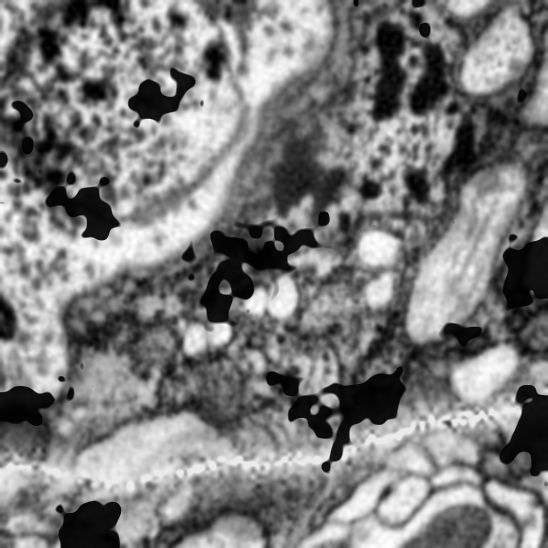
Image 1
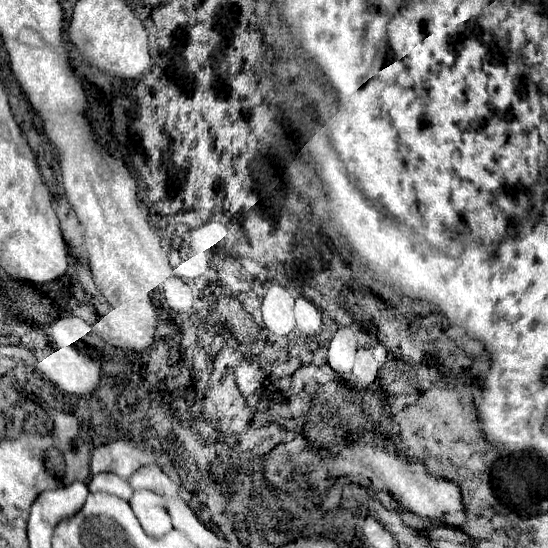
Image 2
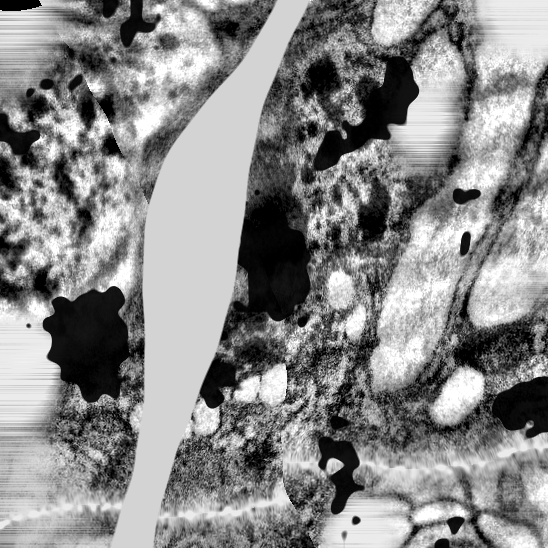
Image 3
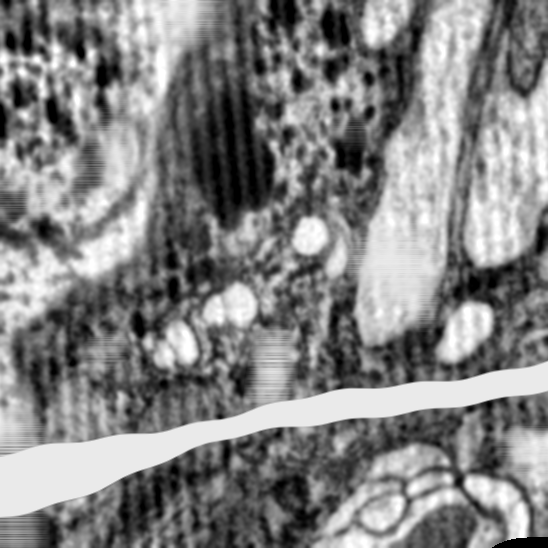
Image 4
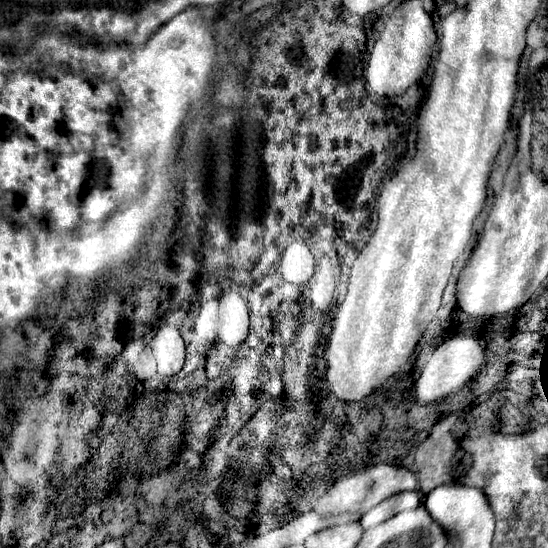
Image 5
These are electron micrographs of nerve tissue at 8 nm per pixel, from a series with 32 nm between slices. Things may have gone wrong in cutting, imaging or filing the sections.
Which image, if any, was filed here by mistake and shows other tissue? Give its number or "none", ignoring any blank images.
none

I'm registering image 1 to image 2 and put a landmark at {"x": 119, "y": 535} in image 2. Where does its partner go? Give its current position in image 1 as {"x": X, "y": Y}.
{"x": 439, "y": 525}

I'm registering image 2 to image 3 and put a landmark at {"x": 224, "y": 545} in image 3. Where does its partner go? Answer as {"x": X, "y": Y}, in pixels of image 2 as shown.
{"x": 318, "y": 486}

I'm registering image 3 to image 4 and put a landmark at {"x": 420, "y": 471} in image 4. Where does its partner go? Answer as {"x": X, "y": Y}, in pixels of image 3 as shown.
{"x": 429, "y": 500}

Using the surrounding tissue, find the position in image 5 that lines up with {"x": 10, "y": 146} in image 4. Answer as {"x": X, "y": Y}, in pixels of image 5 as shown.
{"x": 16, "y": 152}

